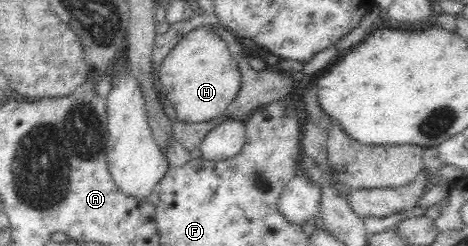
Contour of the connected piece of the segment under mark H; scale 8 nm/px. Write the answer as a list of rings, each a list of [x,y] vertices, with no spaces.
[[[208,25],[194,27],[167,53],[157,76],[167,93],[177,121],[191,126],[224,114],[240,89],[241,75],[237,61],[224,41]]]

